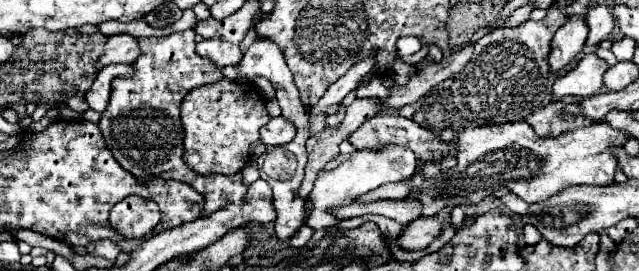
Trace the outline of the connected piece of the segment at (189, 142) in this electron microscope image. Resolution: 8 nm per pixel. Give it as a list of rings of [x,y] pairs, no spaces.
[[[222,78],[216,84],[204,84],[182,100],[180,108],[180,120],[184,126],[184,162],[188,168],[192,168],[196,174],[208,176],[208,174],[238,174],[252,158],[250,144],[258,140],[258,130],[270,120],[266,110],[266,100],[258,94],[254,84],[244,82],[230,82]]]

